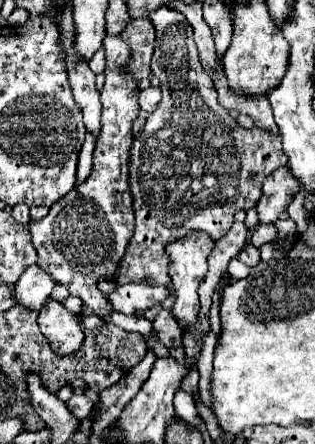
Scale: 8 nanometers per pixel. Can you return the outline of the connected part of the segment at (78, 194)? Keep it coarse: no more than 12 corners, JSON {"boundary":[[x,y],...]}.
{"boundary":[[104,37],[90,177],[30,221],[38,265],[106,315],[134,233],[130,49]]}

